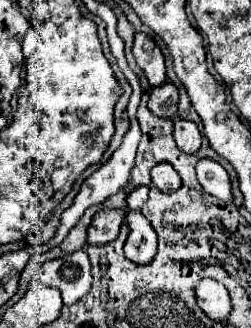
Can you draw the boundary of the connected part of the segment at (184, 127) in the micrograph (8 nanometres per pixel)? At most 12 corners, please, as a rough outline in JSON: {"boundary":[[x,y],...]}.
{"boundary":[[177,119],[173,135],[177,147],[195,153],[201,131],[193,121]]}

